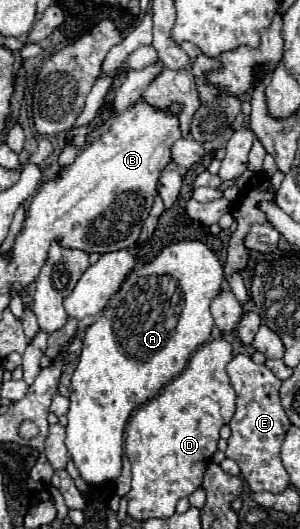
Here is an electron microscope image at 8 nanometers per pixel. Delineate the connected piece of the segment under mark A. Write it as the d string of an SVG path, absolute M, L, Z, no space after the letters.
M178 241L178 243L172 243L168 247L162 249L162 253L152 261L152 263L146 263L142 269L138 271L132 271L124 283L120 285L118 293L108 301L106 309L96 317L96 321L86 329L82 341L84 341L84 349L82 349L82 355L80 355L80 361L76 365L76 371L72 373L72 381L70 381L69 400L70 406L68 409L68 425L66 425L66 447L68 447L68 453L76 465L76 469L80 471L80 477L88 483L88 485L100 485L100 483L106 483L106 481L114 481L118 479L120 471L122 471L122 445L124 445L124 427L126 427L126 421L130 417L130 413L140 407L142 403L146 403L148 399L152 399L166 383L170 383L184 367L186 363L190 361L190 355L210 339L210 331L214 327L214 319L210 315L210 303L212 299L220 293L222 289L222 281L224 281L224 271L222 271L222 265L218 261L218 257L200 241Z

